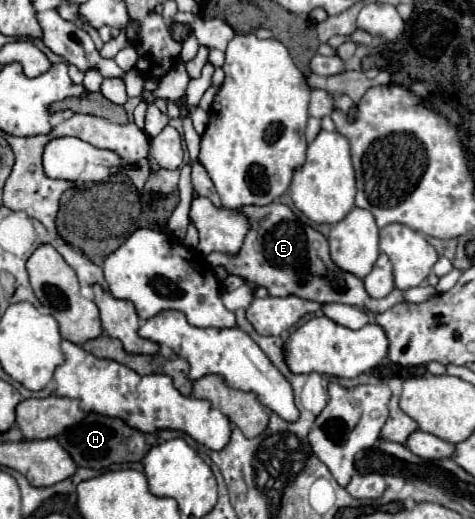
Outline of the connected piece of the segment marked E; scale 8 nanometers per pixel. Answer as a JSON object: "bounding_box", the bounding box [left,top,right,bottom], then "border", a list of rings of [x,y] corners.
{"bounding_box":[206,203,404,315],"border":[[[270,203],[264,207],[248,205],[238,209],[248,217],[250,229],[244,237],[244,245],[236,255],[228,253],[210,253],[206,261],[212,267],[224,267],[232,275],[240,275],[254,285],[266,287],[272,297],[290,297],[296,295],[300,299],[318,301],[318,303],[344,303],[352,307],[366,307],[374,315],[382,313],[396,303],[404,301],[404,291],[394,289],[384,299],[370,299],[364,291],[362,279],[338,269],[328,253],[328,239],[312,229],[310,225],[304,225],[288,205],[282,203]]]}

